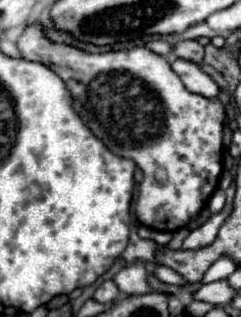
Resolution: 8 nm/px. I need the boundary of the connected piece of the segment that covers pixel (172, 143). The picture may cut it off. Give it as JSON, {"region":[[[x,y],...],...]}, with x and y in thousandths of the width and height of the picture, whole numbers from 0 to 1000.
{"region":[[[129,76],[87,101],[71,151],[104,189],[245,215],[336,379],[469,486],[544,498],[593,536],[560,656],[585,707],[726,732],[834,675],[925,543],[934,341],[909,309],[784,290],[701,196],[602,145],[378,170],[212,132],[162,76]]]}

